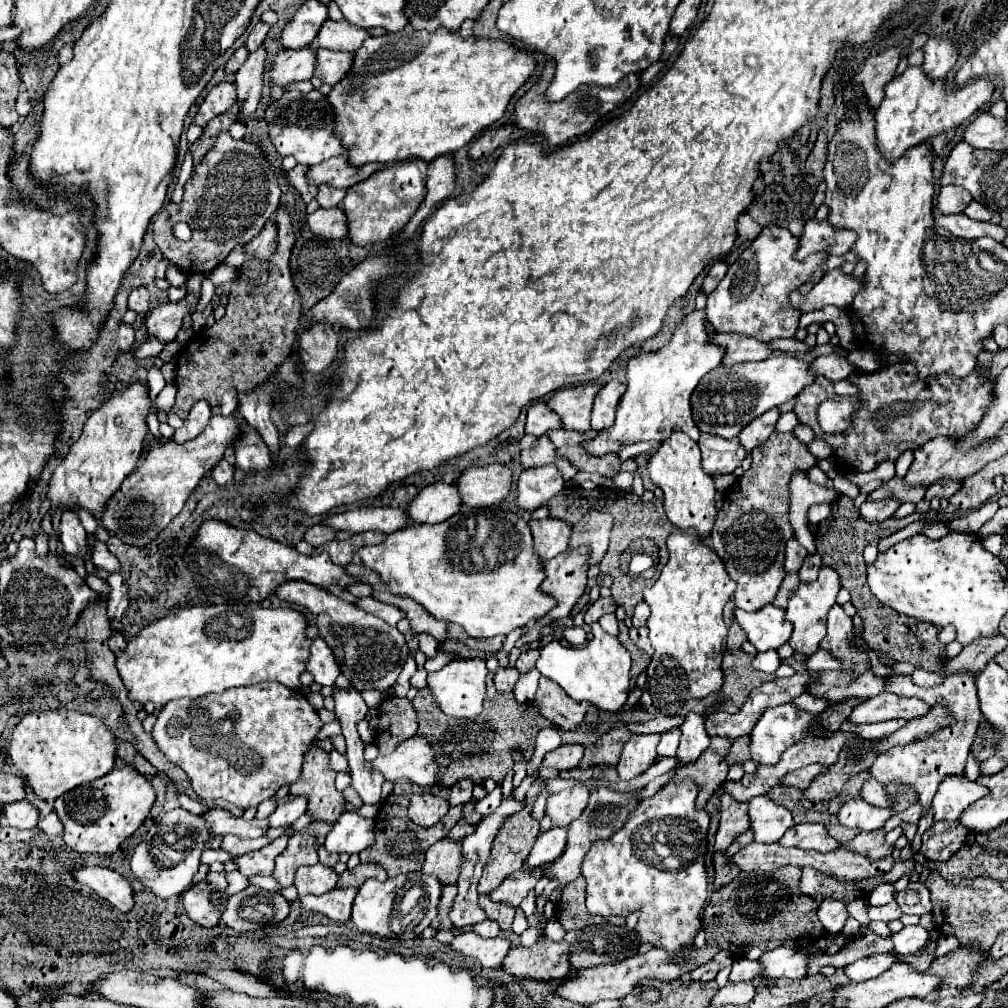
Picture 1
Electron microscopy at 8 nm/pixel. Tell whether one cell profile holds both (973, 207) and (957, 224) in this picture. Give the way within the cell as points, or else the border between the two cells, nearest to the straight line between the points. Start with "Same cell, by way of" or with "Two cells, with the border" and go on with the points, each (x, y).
Two cells, with the border (964, 213), (965, 215), (967, 215), (967, 217), (970, 217), (975, 221), (1000, 224)

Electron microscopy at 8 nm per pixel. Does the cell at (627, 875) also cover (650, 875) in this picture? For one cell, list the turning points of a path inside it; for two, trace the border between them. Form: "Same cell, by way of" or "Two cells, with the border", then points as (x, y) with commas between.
Same cell, by way of (637, 871)

